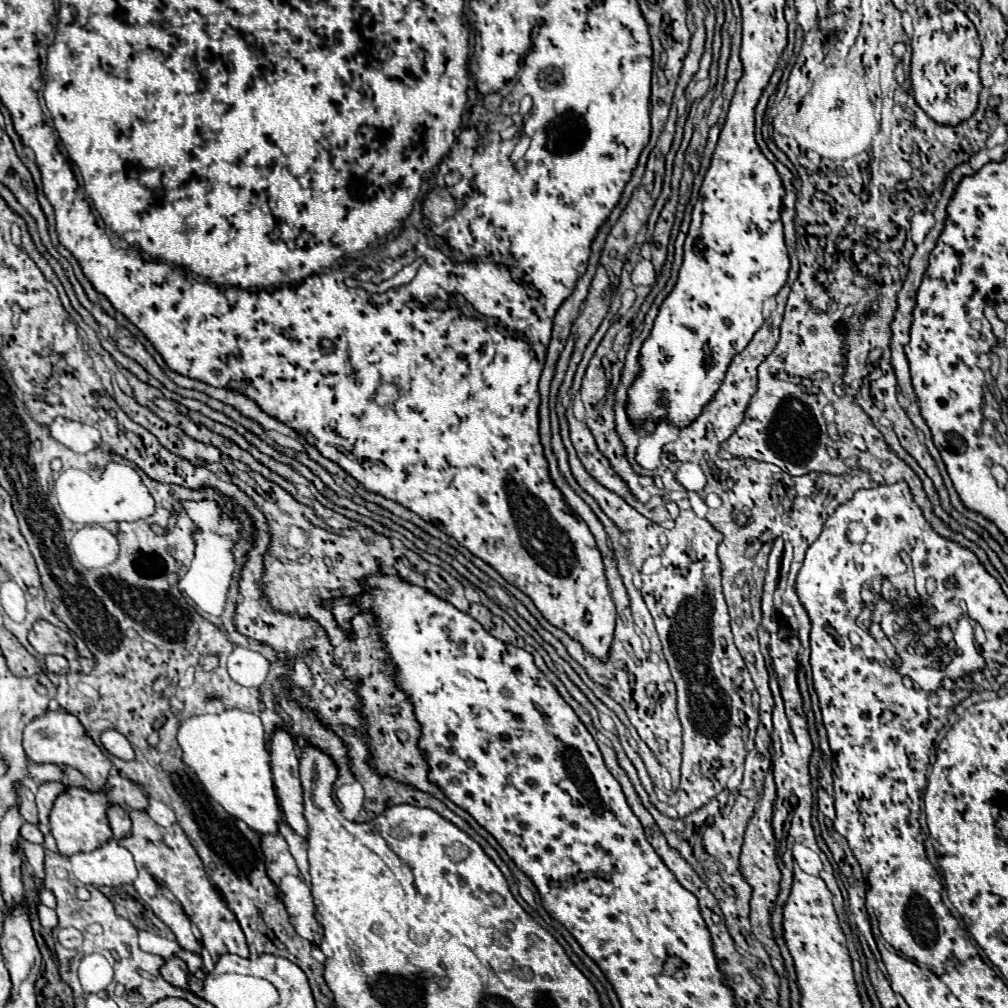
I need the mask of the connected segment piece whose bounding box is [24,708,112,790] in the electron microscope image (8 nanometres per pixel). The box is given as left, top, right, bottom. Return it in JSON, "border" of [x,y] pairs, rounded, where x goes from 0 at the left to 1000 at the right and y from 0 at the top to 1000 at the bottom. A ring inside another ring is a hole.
{"border":[[[48,704],[40,712],[34,712],[24,722],[24,744],[30,754],[34,756],[52,756],[60,760],[73,760],[77,762],[95,784],[103,784],[107,776],[107,768],[111,762],[111,756],[99,746],[99,742],[93,738],[91,732],[87,732],[87,726],[83,720],[79,720],[79,714],[73,708],[67,708],[65,704]]]}

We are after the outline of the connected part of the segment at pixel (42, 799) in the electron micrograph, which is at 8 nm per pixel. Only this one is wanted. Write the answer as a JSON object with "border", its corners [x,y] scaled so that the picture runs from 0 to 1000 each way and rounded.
{"border":[[[44,776],[38,780],[36,786],[36,800],[38,800],[38,812],[40,819],[48,819],[48,808],[54,800],[54,794],[58,788],[62,788],[67,780],[63,776]]]}

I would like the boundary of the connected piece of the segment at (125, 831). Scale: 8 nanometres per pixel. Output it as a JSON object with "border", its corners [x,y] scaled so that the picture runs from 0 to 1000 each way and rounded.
{"border":[[[107,798],[105,808],[107,808],[107,815],[109,815],[109,821],[115,831],[123,831],[129,827],[129,813],[127,813],[127,808],[121,800]]]}

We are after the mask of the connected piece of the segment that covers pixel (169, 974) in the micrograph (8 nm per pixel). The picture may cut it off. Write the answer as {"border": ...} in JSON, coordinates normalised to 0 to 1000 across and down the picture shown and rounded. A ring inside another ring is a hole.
{"border":[[[177,948],[165,952],[161,962],[159,962],[159,966],[161,966],[161,970],[167,976],[171,976],[175,980],[181,980],[181,982],[187,980],[187,968],[188,968],[188,964],[187,964],[187,958]]]}

